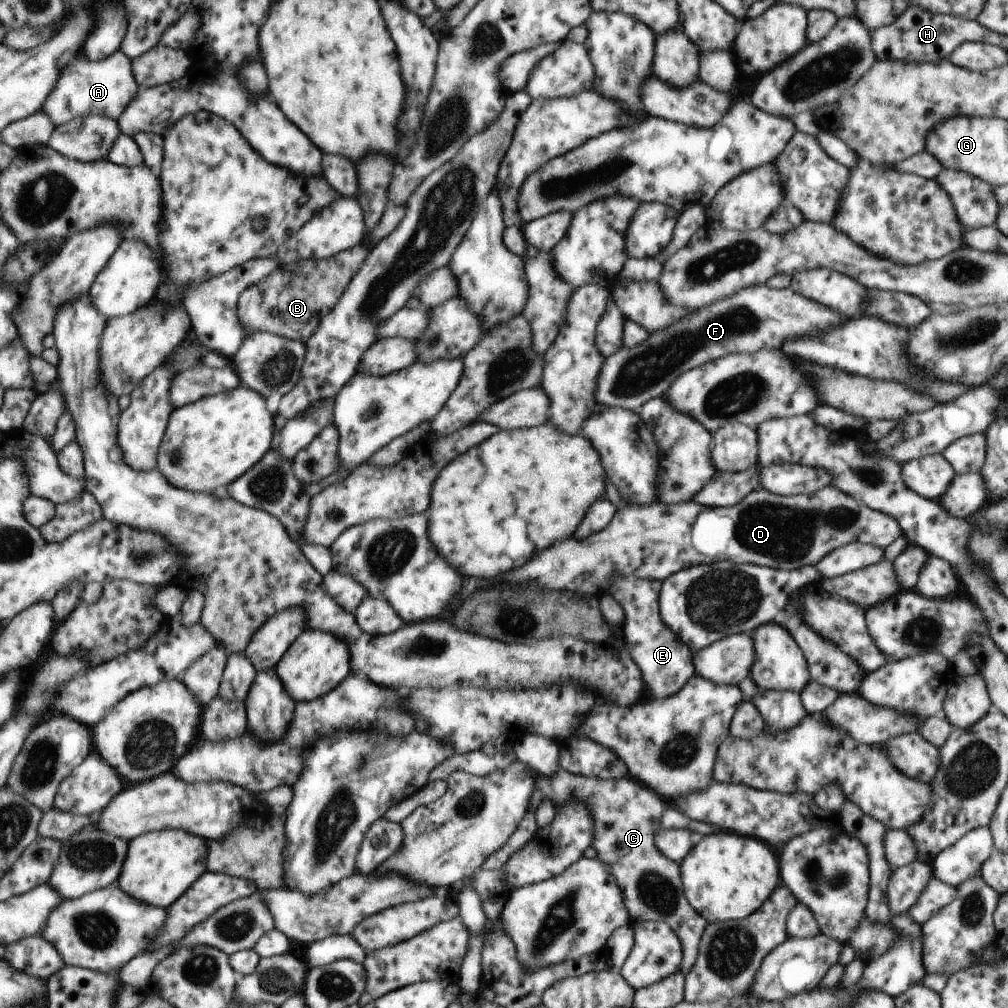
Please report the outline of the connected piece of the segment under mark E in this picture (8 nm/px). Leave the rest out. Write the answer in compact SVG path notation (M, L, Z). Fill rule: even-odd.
M624 578L614 582L606 592L624 610L621 636L630 658L642 674L646 698L649 700L666 699L678 694L696 672L692 652L660 618L658 600L661 585L659 579Z

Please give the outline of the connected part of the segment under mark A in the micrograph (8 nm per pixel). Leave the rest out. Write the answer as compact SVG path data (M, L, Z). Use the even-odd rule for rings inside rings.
M116 50L115 54L110 54L104 60L96 61L79 55L60 72L60 77L56 80L56 88L52 90L51 97L44 102L41 111L48 116L48 120L55 127L71 122L74 118L88 115L106 115L107 118L118 121L124 110L135 101L139 90L134 64L120 50Z

